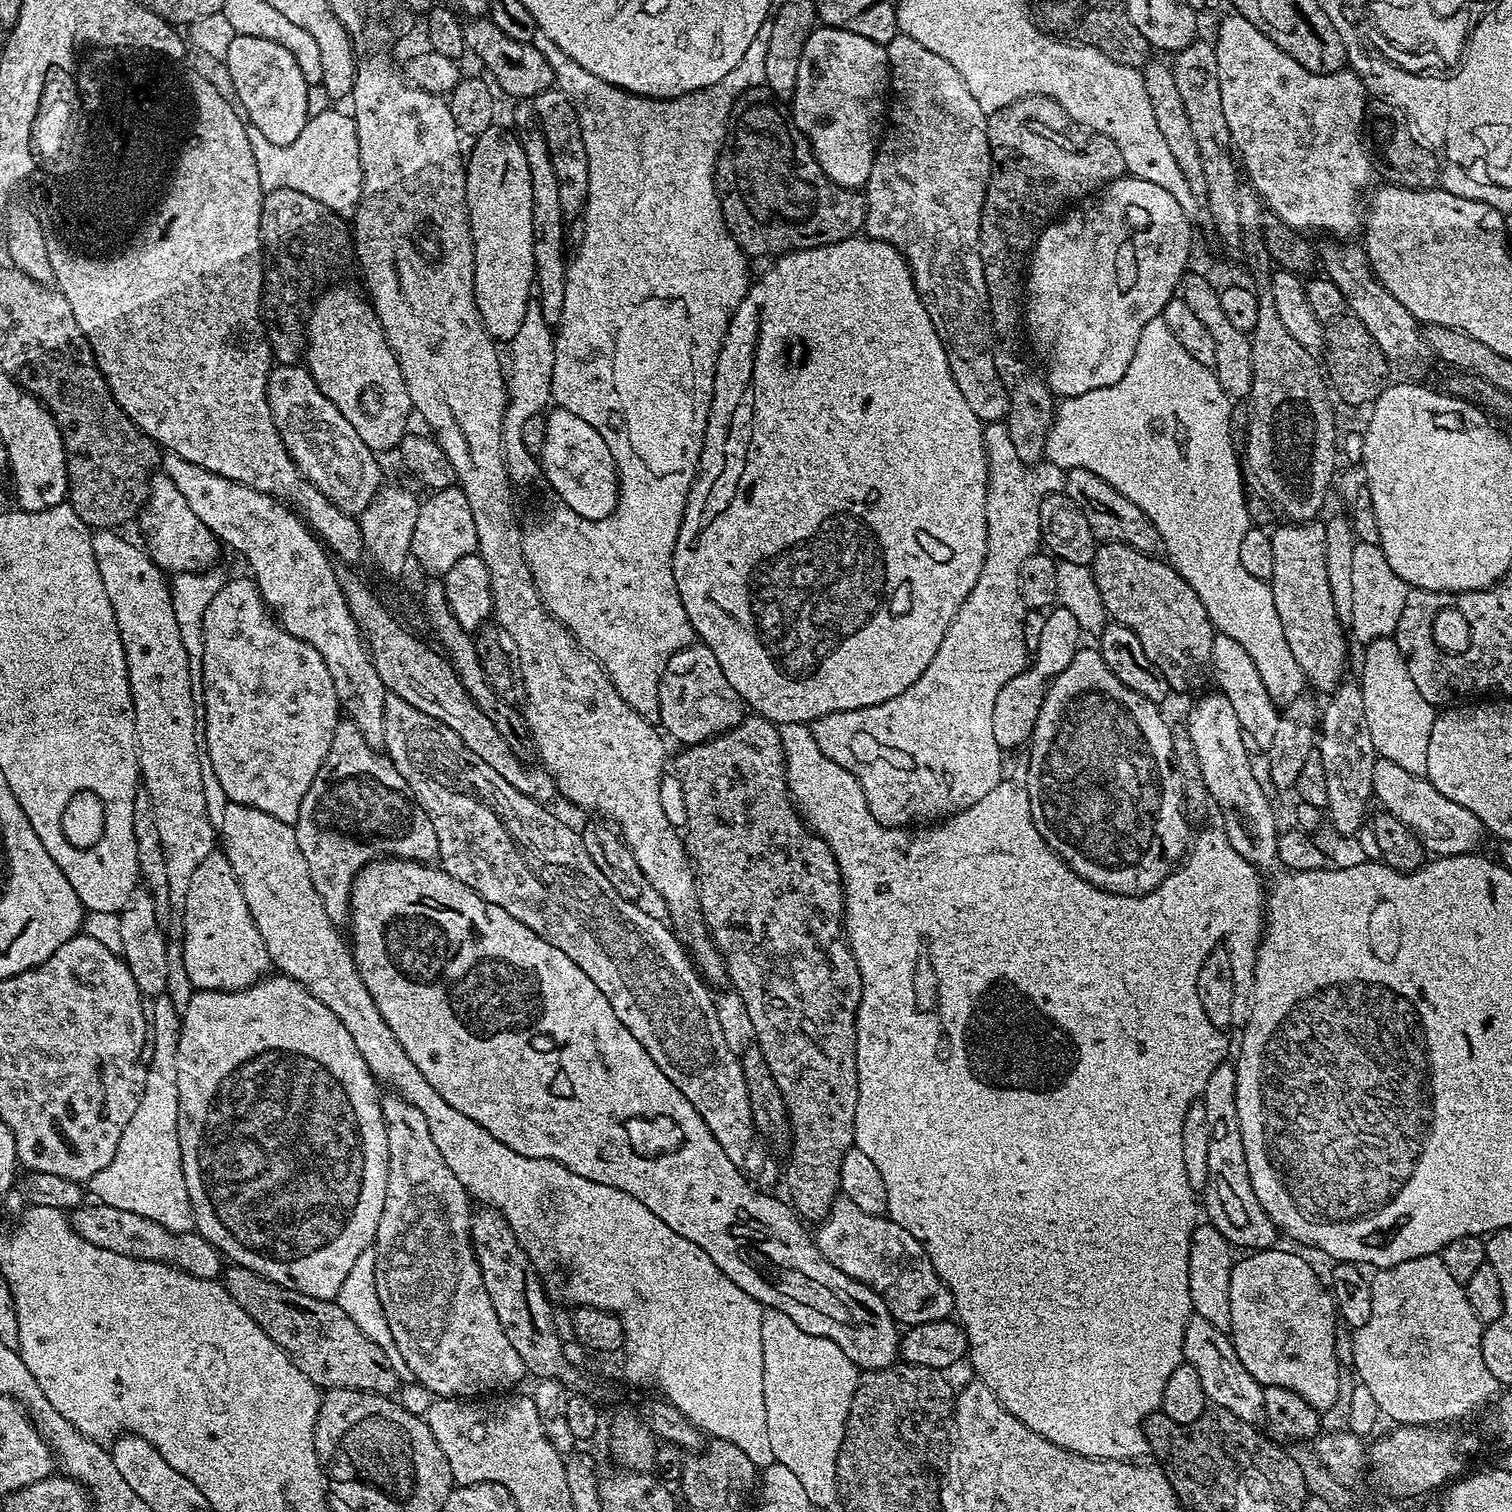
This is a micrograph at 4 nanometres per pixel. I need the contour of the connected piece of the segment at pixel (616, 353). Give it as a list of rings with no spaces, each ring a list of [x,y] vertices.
[[[771,19],[762,22],[762,30],[758,30],[758,35],[754,37],[754,42],[750,42],[750,50],[746,50],[746,58],[742,58],[742,62],[738,62],[738,66],[734,66],[734,70],[730,70],[730,74],[726,74],[726,78],[722,78],[722,82],[718,82],[714,86],[703,88],[697,92],[691,92],[685,96],[679,96],[673,100],[651,100],[649,96],[636,96],[632,92],[614,87],[610,82],[602,82],[602,78],[590,74],[590,70],[582,70],[582,66],[578,66],[578,62],[574,62],[574,58],[570,58],[570,54],[563,52],[546,33],[537,31],[535,38],[532,39],[532,45],[538,50],[538,54],[542,54],[542,58],[546,58],[546,62],[550,62],[550,66],[554,70],[554,78],[556,79],[555,87],[559,89],[559,91],[566,93],[568,97],[572,99],[572,105],[578,114],[578,122],[582,130],[582,142],[586,145],[586,162],[588,163],[588,198],[582,213],[582,219],[584,219],[584,237],[580,240],[580,249],[577,250],[576,257],[574,257],[573,260],[571,257],[571,259],[567,261],[568,277],[566,278],[566,298],[562,306],[559,325],[554,332],[556,349],[554,350],[551,399],[554,401],[555,407],[570,410],[572,416],[582,418],[582,422],[590,422],[590,426],[594,426],[594,430],[598,430],[598,434],[602,434],[606,446],[610,446],[610,454],[616,463],[618,495],[616,497],[616,508],[606,518],[602,518],[601,520],[583,520],[581,516],[579,516],[576,520],[560,520],[560,528],[554,528],[554,534],[552,534],[552,532],[532,532],[531,530],[530,534],[522,534],[524,541],[524,557],[528,563],[528,569],[532,571],[532,581],[536,583],[536,593],[540,595],[540,600],[544,603],[548,613],[560,624],[567,627],[568,631],[572,633],[572,637],[576,639],[577,644],[588,653],[591,659],[597,660],[598,663],[600,663],[601,668],[603,668],[605,674],[608,675],[609,682],[618,690],[618,694],[623,700],[625,700],[639,716],[645,718],[656,718],[660,715],[658,686],[660,685],[660,676],[664,672],[666,662],[670,662],[670,658],[676,652],[681,652],[684,648],[691,648],[694,643],[692,624],[688,620],[686,606],[682,606],[682,598],[678,594],[678,586],[674,582],[672,555],[674,554],[674,546],[678,542],[678,534],[682,526],[682,518],[686,510],[688,495],[692,492],[692,483],[696,481],[696,473],[700,466],[700,455],[704,449],[704,431],[708,425],[708,415],[712,409],[712,395],[714,394],[714,378],[716,377],[718,354],[720,353],[721,346],[724,344],[725,336],[728,335],[728,328],[732,324],[732,315],[736,313],[738,306],[742,303],[745,296],[748,295],[750,287],[750,279],[748,280],[749,257],[744,255],[743,250],[737,246],[735,238],[728,233],[728,229],[724,226],[724,215],[720,212],[720,197],[716,194],[716,159],[720,156],[720,149],[723,148],[724,141],[728,139],[730,121],[733,119],[734,109],[737,107],[736,99],[738,99],[743,92],[748,92],[751,88],[761,87],[761,85],[764,84],[764,75],[766,74],[766,49],[768,42],[770,42],[771,29]]]

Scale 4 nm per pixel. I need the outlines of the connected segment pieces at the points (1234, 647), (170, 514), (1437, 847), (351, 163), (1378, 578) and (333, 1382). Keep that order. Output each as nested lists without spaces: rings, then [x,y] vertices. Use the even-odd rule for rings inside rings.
[[[1215,633],[1212,639],[1210,672],[1212,679],[1214,678],[1217,683],[1215,684],[1217,689],[1229,698],[1234,714],[1238,714],[1238,722],[1244,729],[1247,739],[1253,745],[1256,743],[1260,750],[1268,749],[1270,742],[1274,742],[1274,730],[1278,730],[1280,712],[1278,706],[1266,693],[1250,654],[1247,654],[1241,644],[1228,635]]]
[[[157,474],[151,477],[148,485],[148,499],[138,513],[138,525],[144,535],[143,547],[148,557],[153,560],[165,574],[179,574],[182,572],[207,572],[220,556],[221,541],[215,534],[186,506],[186,498],[182,498],[178,486],[169,476]]]
[[[1377,759],[1373,768],[1372,796],[1383,811],[1405,824],[1433,857],[1466,856],[1481,851],[1480,843],[1486,837],[1483,822],[1466,810],[1466,806],[1458,806],[1458,802],[1443,796],[1424,776],[1414,776],[1394,762]]]
[[[329,110],[318,117],[309,117],[302,126],[302,134],[286,146],[278,146],[261,134],[253,131],[252,153],[258,166],[260,187],[264,192],[273,192],[279,188],[298,190],[310,194],[322,206],[341,214],[355,213],[360,203],[360,191],[364,175],[360,165],[358,134],[356,122],[347,111]]]
[[[1357,541],[1353,555],[1353,599],[1354,622],[1352,634],[1367,644],[1379,638],[1389,637],[1396,630],[1398,618],[1401,617],[1405,605],[1408,586],[1390,568],[1386,562],[1382,547],[1375,541]]]
[[[239,1266],[225,1267],[222,1283],[230,1298],[250,1314],[270,1342],[287,1352],[290,1362],[299,1372],[306,1374],[317,1389],[349,1388],[391,1397],[392,1391],[398,1387],[394,1370],[390,1370],[390,1362],[386,1362],[386,1354],[378,1350],[378,1346],[374,1346],[374,1342],[370,1342],[370,1338],[366,1338],[366,1334],[362,1334],[333,1301],[310,1298],[283,1288],[265,1276]]]

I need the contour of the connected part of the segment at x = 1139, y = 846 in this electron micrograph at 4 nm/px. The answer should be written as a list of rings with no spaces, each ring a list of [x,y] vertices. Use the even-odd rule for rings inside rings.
[[[1066,686],[1058,688],[1058,694],[1064,696],[1058,696],[1058,704],[1056,704],[1056,690],[1045,691],[1042,710],[1038,714],[1038,722],[1034,726],[1030,741],[1032,753],[1028,756],[1026,783],[1030,794],[1030,814],[1034,818],[1034,826],[1038,826],[1038,834],[1042,834],[1042,838],[1052,847],[1053,852],[1087,884],[1093,884],[1100,891],[1112,892],[1116,896],[1144,896],[1147,892],[1153,892],[1181,863],[1186,845],[1189,843],[1190,825],[1184,817],[1183,790],[1180,789],[1179,775],[1173,761],[1169,721],[1160,713],[1159,707],[1145,696],[1136,699],[1136,712],[1130,712],[1130,706],[1124,702],[1124,694],[1118,698],[1112,692],[1100,688],[1090,688],[1086,692],[1086,688],[1068,690]],[[1054,704],[1058,706],[1058,712],[1050,712],[1050,706]]]

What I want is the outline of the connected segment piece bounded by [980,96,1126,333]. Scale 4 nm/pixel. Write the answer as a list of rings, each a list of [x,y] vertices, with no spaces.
[[[1027,96],[1015,100],[1010,106],[1002,106],[1002,110],[987,113],[986,119],[992,169],[980,215],[980,261],[988,306],[992,309],[992,331],[1010,332],[1016,324],[1016,308],[1013,305],[1022,300],[1022,273],[1029,263],[1036,237],[1048,227],[1053,217],[1063,213],[1073,202],[1083,201],[1113,180],[1121,179],[1126,169],[1122,150],[1117,144],[1101,132],[1090,132],[1078,121],[1072,120],[1070,114],[1066,114],[1066,110],[1062,110],[1062,106],[1049,96]]]

